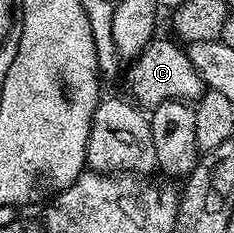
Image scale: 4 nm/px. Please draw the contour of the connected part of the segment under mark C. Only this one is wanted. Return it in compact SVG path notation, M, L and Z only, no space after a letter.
M153 37L148 47L131 59L127 91L131 101L148 112L163 102L196 104L206 91L202 76L198 76L198 68L190 64L190 56L183 45L177 44L171 37L160 37Z

